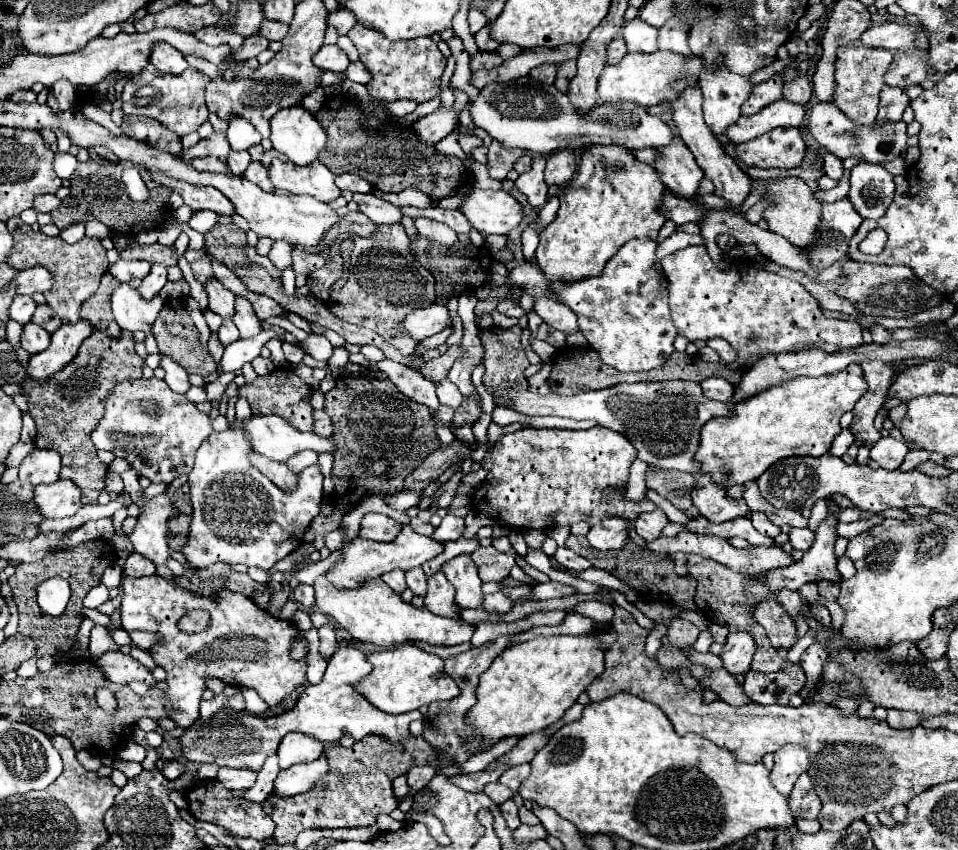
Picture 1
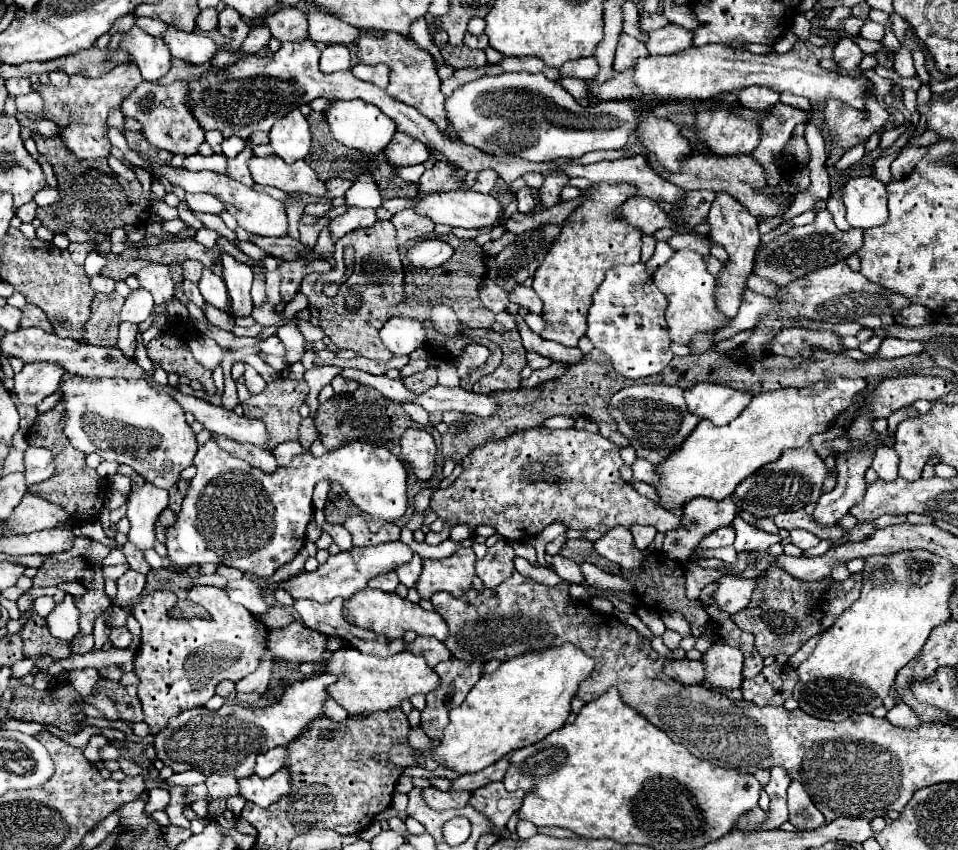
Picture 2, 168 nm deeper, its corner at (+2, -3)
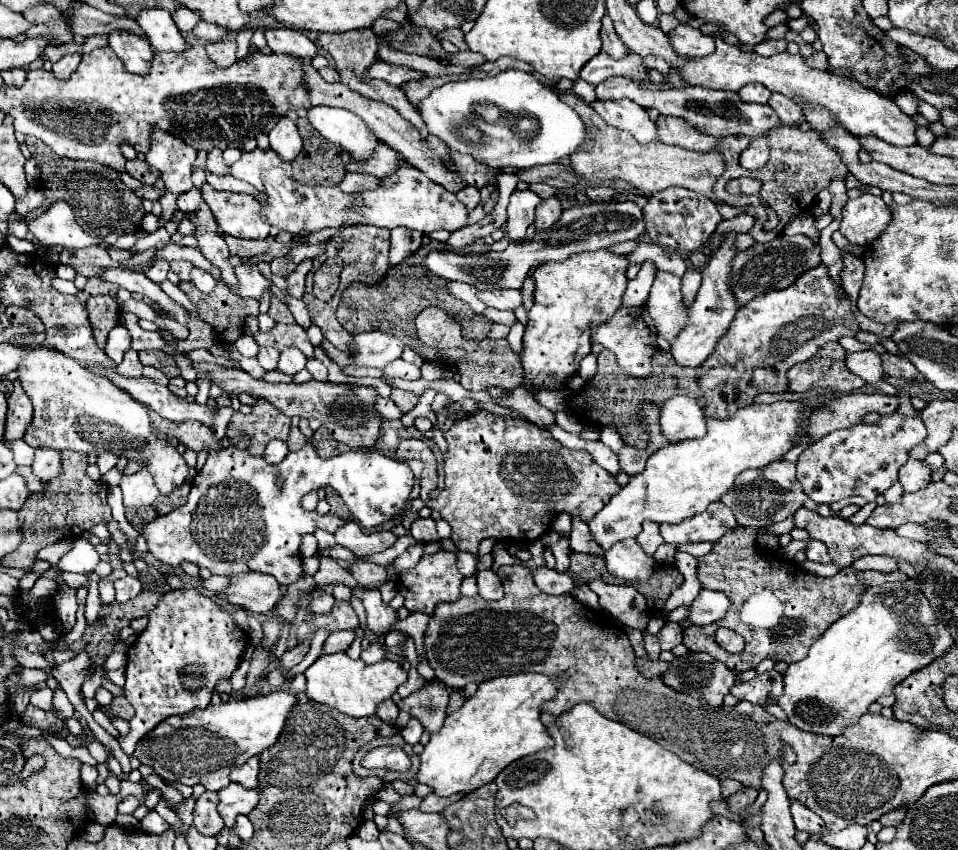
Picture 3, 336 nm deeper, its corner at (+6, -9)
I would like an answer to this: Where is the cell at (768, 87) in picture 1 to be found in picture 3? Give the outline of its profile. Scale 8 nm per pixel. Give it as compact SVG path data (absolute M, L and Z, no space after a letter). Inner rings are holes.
M747 85L739 91L739 97L745 101L745 103L767 103L769 97L771 97L771 91L767 91L767 87L761 87L761 85Z

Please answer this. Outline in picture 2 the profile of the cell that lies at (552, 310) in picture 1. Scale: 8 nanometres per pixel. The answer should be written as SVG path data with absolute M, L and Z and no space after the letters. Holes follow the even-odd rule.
M525 285L513 287L513 289L509 291L509 301L511 301L511 303L517 303L519 307L527 307L531 313L541 315L543 303L539 301L537 293L535 293L531 287L525 287Z

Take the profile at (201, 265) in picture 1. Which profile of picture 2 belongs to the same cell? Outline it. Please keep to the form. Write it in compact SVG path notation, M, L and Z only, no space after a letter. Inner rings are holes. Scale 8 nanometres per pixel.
M183 261L183 277L197 283L199 277L201 277L201 271L203 271L203 265L199 261Z

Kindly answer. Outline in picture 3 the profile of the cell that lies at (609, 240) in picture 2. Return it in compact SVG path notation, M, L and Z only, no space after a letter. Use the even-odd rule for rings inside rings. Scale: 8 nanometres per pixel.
M609 249L595 253L571 255L561 263L543 263L535 269L535 303L527 313L527 327L523 335L523 371L525 383L535 387L557 387L573 377L579 369L579 361L591 353L591 323L597 321L597 313L603 313L603 321L609 319L621 305L621 297L627 287L629 257L617 255Z

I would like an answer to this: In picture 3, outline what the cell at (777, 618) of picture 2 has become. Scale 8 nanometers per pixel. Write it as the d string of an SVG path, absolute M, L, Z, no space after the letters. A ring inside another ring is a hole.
M735 527L723 535L713 551L699 559L699 581L705 589L717 589L729 595L731 607L719 623L705 627L689 627L683 631L683 645L689 651L705 651L715 659L725 661L731 671L755 669L763 659L773 661L801 661L811 643L819 639L829 625L859 605L859 597L869 583L881 585L885 581L905 581L907 575L901 571L879 573L879 571L853 571L851 567L841 569L835 577L817 577L797 569L791 561L777 551L769 553L755 543L755 531L751 527ZM717 627L729 627L745 639L745 649L739 655L728 654L715 642Z

